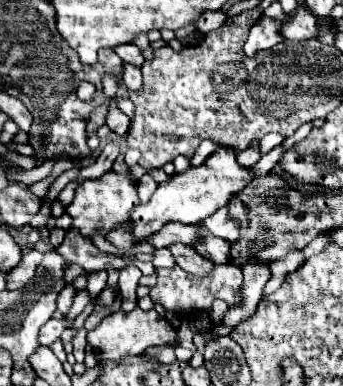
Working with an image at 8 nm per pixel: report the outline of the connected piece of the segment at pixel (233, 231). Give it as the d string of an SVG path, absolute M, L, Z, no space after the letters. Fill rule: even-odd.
M220 208L218 212L212 214L214 220L204 220L202 224L218 238L224 238L228 242L238 240L238 224L228 216L228 208Z

